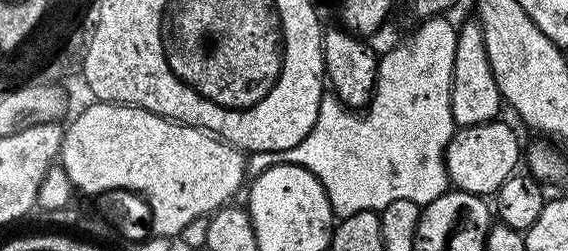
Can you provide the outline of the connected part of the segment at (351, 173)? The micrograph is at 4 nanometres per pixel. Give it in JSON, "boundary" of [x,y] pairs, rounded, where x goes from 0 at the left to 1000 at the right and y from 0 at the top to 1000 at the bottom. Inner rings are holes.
{"boundary":[[[782,64],[745,76],[725,151],[715,155],[706,183],[694,187],[683,219],[669,231],[662,367],[639,446],[614,438],[590,382],[572,382],[560,430],[560,478],[539,558],[509,582],[504,606],[437,614],[435,689],[449,701],[498,645],[540,661],[576,757],[585,849],[593,873],[614,869],[623,861],[623,845],[639,837],[667,845],[680,829],[680,813],[694,813],[694,797],[729,797],[745,829],[771,797],[771,781],[789,769],[792,729],[782,610],[805,514],[792,446],[792,367],[806,124],[789,80]]]}

